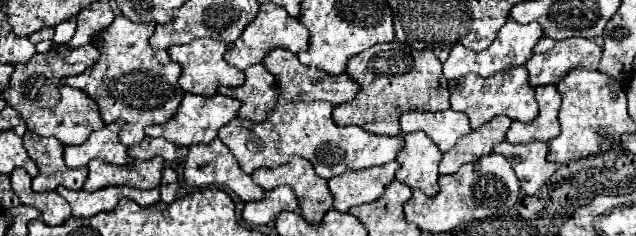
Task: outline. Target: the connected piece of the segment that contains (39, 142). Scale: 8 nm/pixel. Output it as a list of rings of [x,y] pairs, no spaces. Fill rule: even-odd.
[[[27,131],[23,145],[39,167],[39,175],[33,179],[35,191],[53,191],[57,185],[65,185],[67,189],[83,187],[87,169],[71,169],[63,165],[63,143],[55,141],[53,137],[37,137],[35,133]]]

